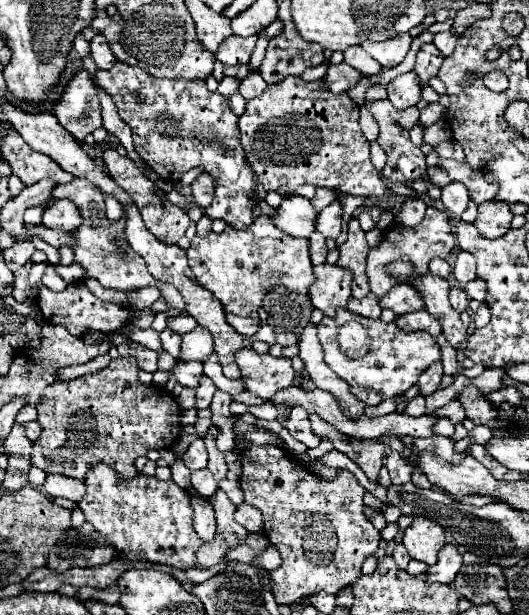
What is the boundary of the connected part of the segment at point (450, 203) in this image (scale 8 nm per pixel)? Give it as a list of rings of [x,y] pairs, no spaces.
[[[450,182],[448,186],[442,188],[442,196],[440,196],[440,202],[442,206],[454,214],[454,216],[460,216],[464,210],[466,210],[466,204],[468,204],[468,190],[464,184],[460,182]]]

